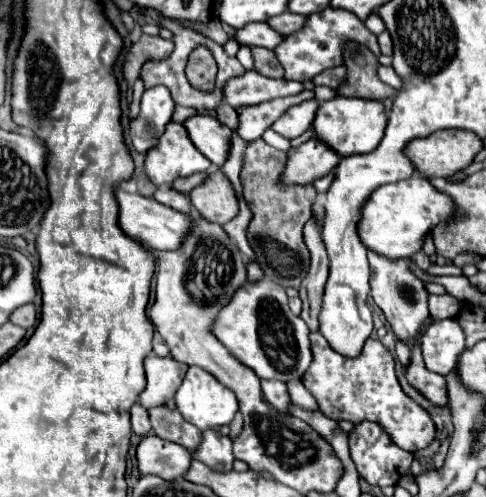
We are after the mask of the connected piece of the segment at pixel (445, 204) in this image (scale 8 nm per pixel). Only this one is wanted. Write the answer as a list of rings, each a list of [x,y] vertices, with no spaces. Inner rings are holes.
[[[412,176],[408,180],[380,186],[364,204],[362,220],[358,224],[360,240],[366,248],[380,252],[388,258],[410,258],[416,254],[426,236],[442,222],[452,220],[458,214],[458,206],[450,196],[438,192],[426,178]]]

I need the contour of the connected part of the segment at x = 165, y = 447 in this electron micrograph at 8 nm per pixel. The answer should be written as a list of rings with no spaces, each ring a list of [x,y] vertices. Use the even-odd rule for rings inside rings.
[[[154,434],[142,438],[142,442],[136,448],[136,458],[142,474],[154,474],[164,480],[184,476],[192,462],[190,452],[184,446],[162,440]]]

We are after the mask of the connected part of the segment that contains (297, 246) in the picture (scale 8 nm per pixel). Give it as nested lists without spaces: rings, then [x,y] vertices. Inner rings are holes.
[[[262,138],[246,144],[240,172],[242,196],[252,210],[252,220],[246,236],[256,254],[256,262],[264,270],[264,276],[276,280],[284,288],[298,288],[310,266],[310,254],[304,244],[302,228],[312,218],[310,208],[316,200],[316,190],[312,184],[284,184],[280,180],[284,166],[286,152],[268,146]]]

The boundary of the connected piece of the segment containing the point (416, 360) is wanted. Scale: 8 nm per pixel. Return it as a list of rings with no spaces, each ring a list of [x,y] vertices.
[[[416,342],[416,348],[412,348],[412,362],[406,368],[406,380],[412,388],[416,388],[424,398],[428,398],[436,406],[446,406],[448,396],[444,388],[444,376],[430,372],[424,366],[422,354],[420,354],[420,342]]]

